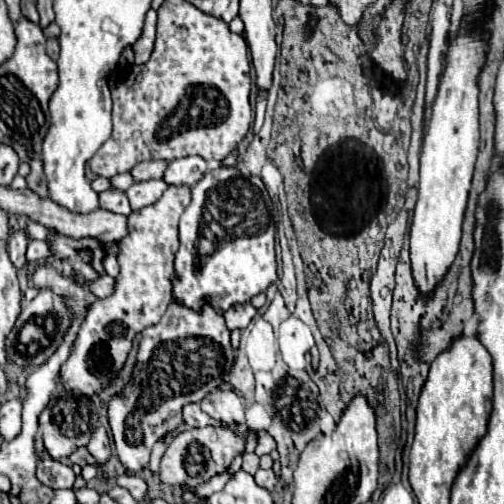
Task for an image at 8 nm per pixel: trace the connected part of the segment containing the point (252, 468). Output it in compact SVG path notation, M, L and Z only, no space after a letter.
M244 452L242 454L242 468L248 472L248 474L254 474L258 468L260 468L260 458L254 454L254 452Z

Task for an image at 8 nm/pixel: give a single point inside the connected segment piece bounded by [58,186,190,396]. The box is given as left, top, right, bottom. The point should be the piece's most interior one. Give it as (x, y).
(143, 288)

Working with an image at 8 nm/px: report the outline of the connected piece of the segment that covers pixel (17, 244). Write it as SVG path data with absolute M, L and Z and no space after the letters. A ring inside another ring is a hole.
M26 230L12 232L12 236L8 240L8 252L10 252L12 264L16 268L22 268L26 264L26 246L28 246L28 242L30 242L30 238L28 238Z

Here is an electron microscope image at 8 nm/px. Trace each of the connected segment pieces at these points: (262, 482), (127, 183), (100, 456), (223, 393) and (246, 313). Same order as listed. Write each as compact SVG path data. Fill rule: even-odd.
M258 470L256 474L254 474L254 480L256 480L256 484L258 486L262 486L262 488L266 488L266 490L274 490L274 486L276 486L276 474L272 472L272 470Z
M126 172L126 174L116 174L116 176L112 176L110 182L112 182L112 186L118 188L118 190L128 190L128 188L134 184L134 180L132 180L132 176L130 176L128 172Z
M102 426L92 434L92 440L88 442L86 448L94 458L94 466L102 466L102 464L108 462L108 458L110 458L110 442L108 442L108 434L106 434L106 430Z
M214 390L200 402L202 410L224 422L224 424L244 424L244 402L234 390Z
M236 304L224 314L224 320L226 320L228 330L236 330L236 328L242 330L248 326L248 322L254 318L254 314L256 314L256 308L252 304Z

